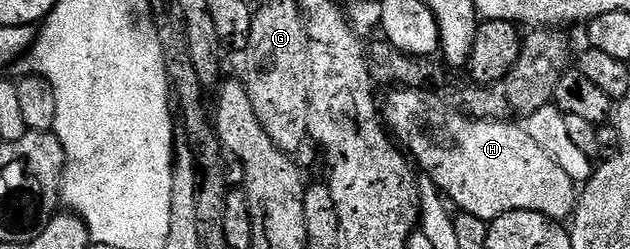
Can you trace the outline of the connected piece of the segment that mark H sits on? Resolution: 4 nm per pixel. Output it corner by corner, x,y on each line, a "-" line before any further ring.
398,87
387,93
390,94
386,97
386,105
384,101
385,128
413,158
417,168
437,187
439,193
449,198
455,206
458,204
457,208
461,212
476,215
487,223
514,209
543,213
550,220
559,223
573,218
579,195
576,182
568,179
567,173
552,160
552,155
545,153
521,124
513,120
487,121
468,117
455,111
450,105
441,105
430,91

